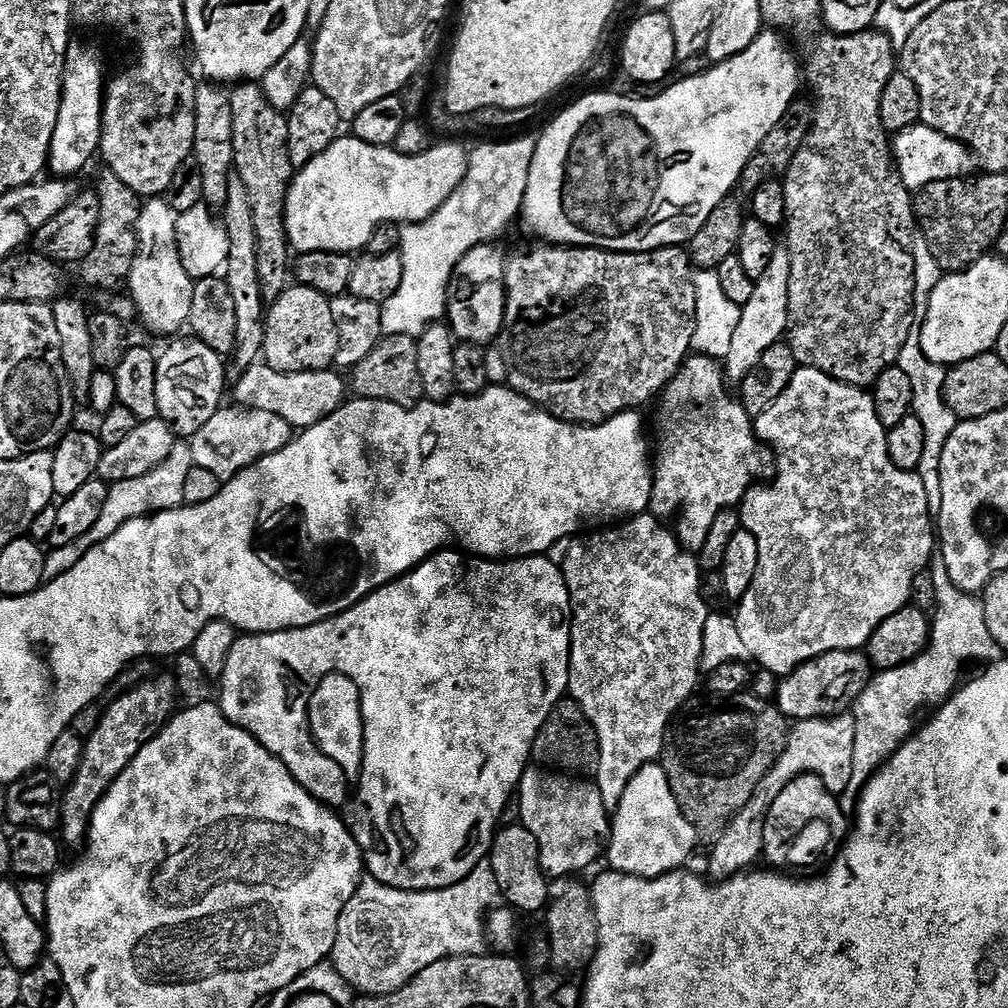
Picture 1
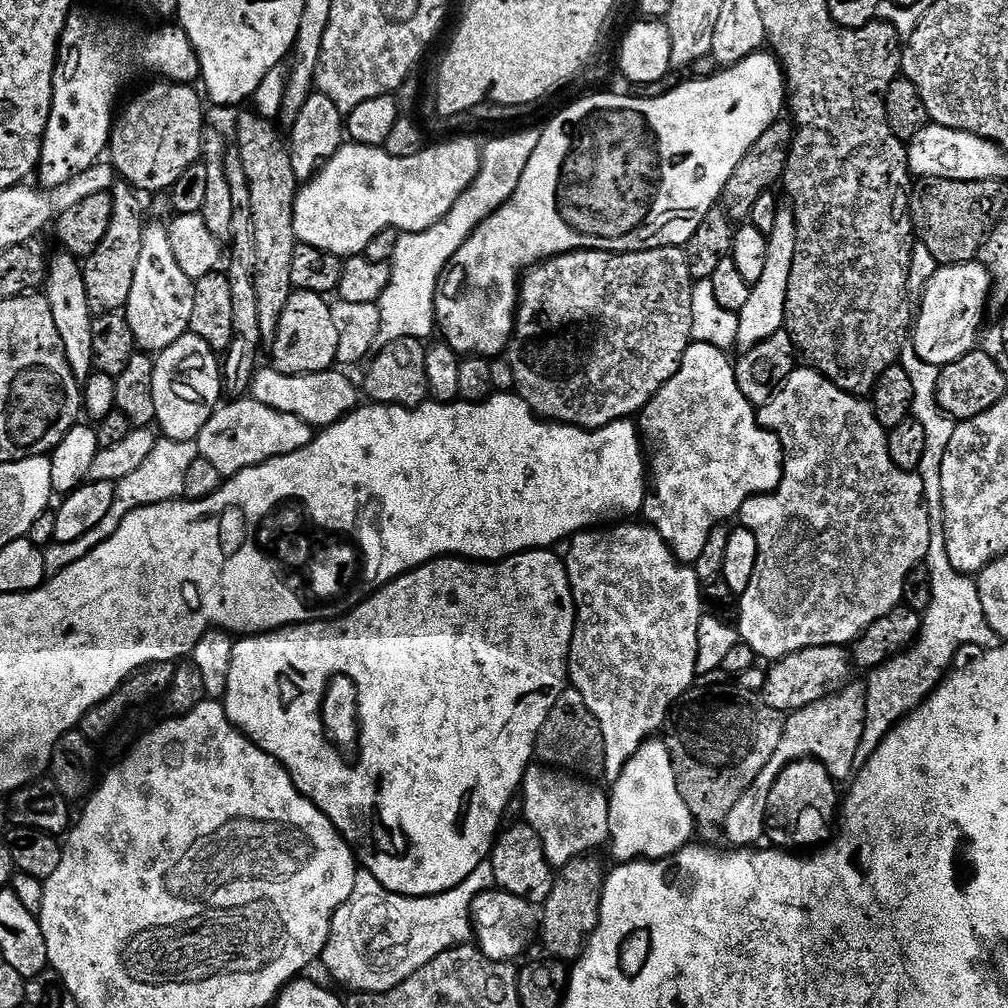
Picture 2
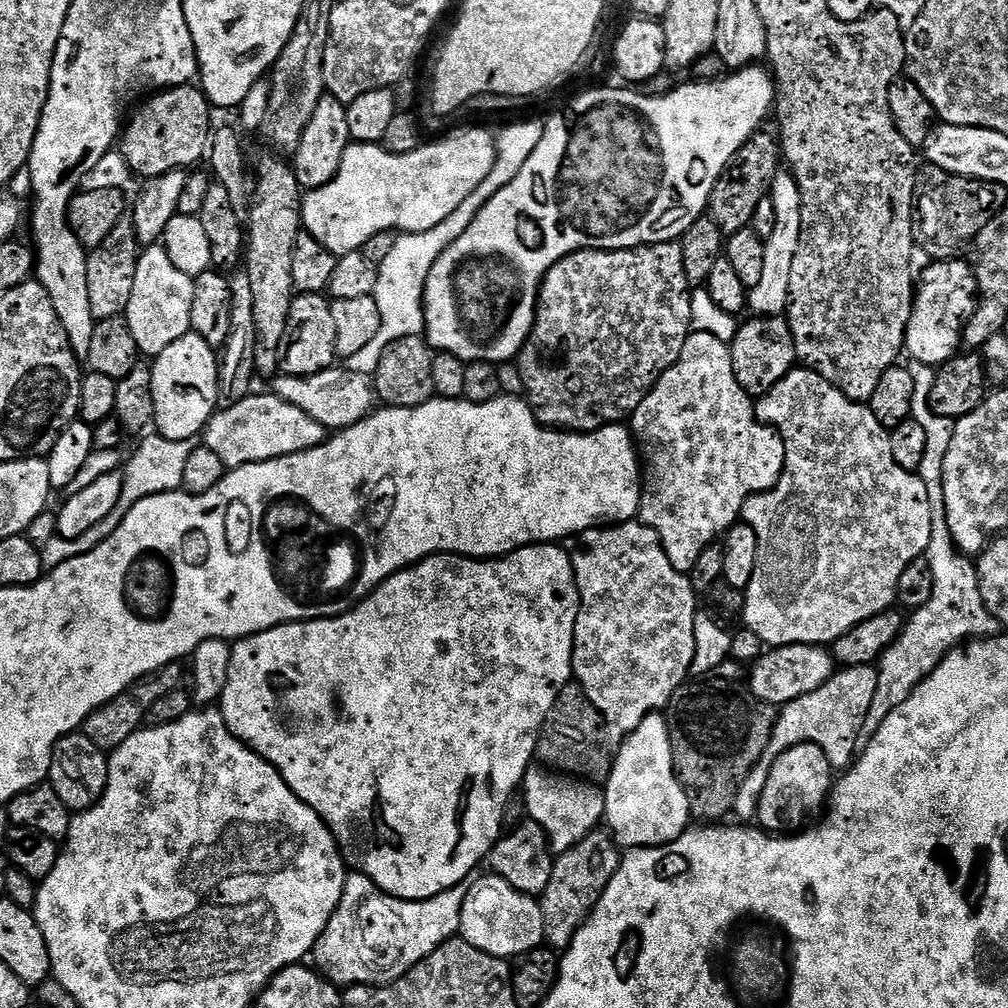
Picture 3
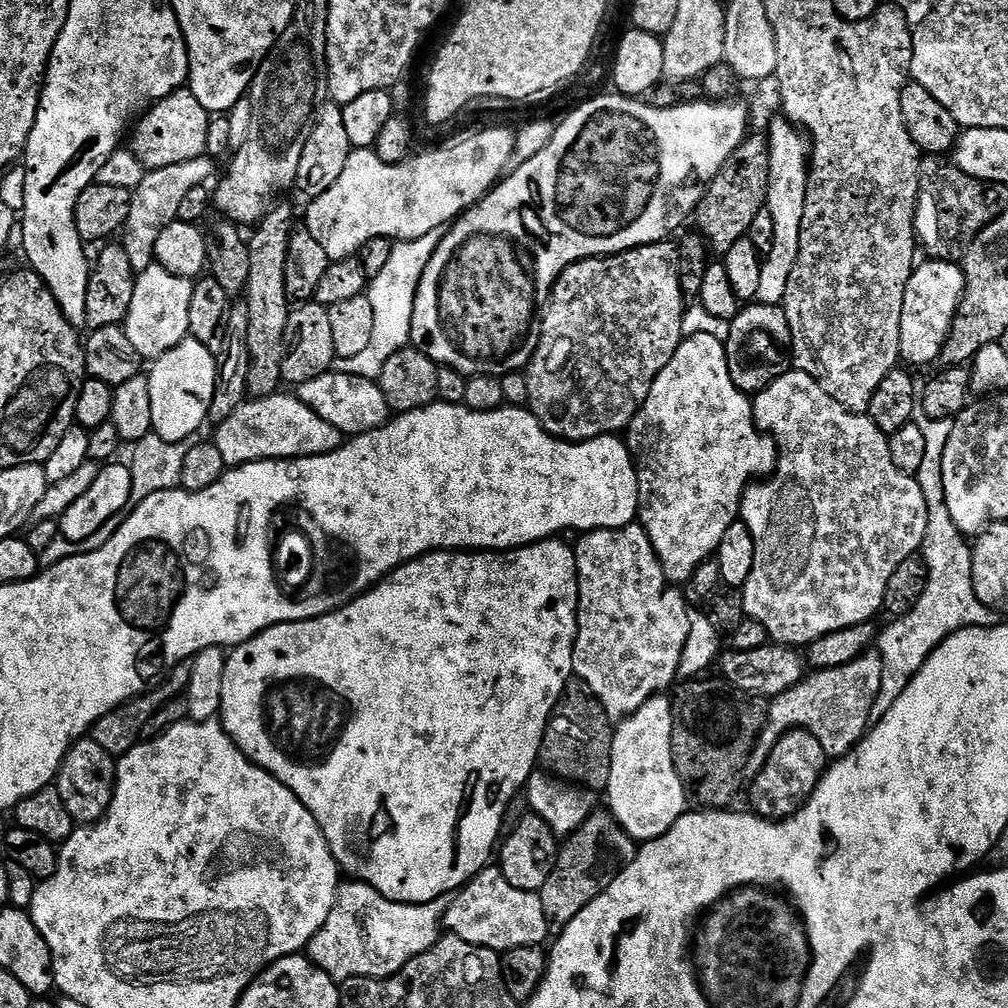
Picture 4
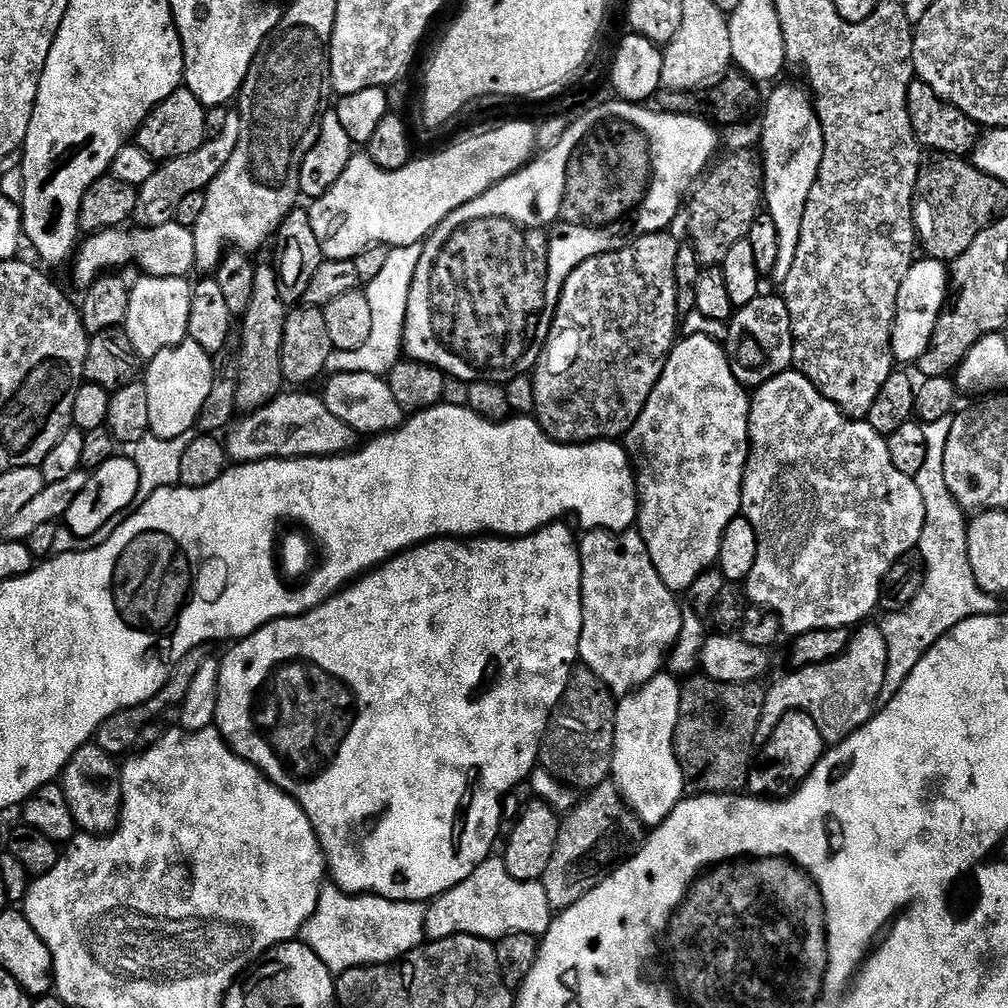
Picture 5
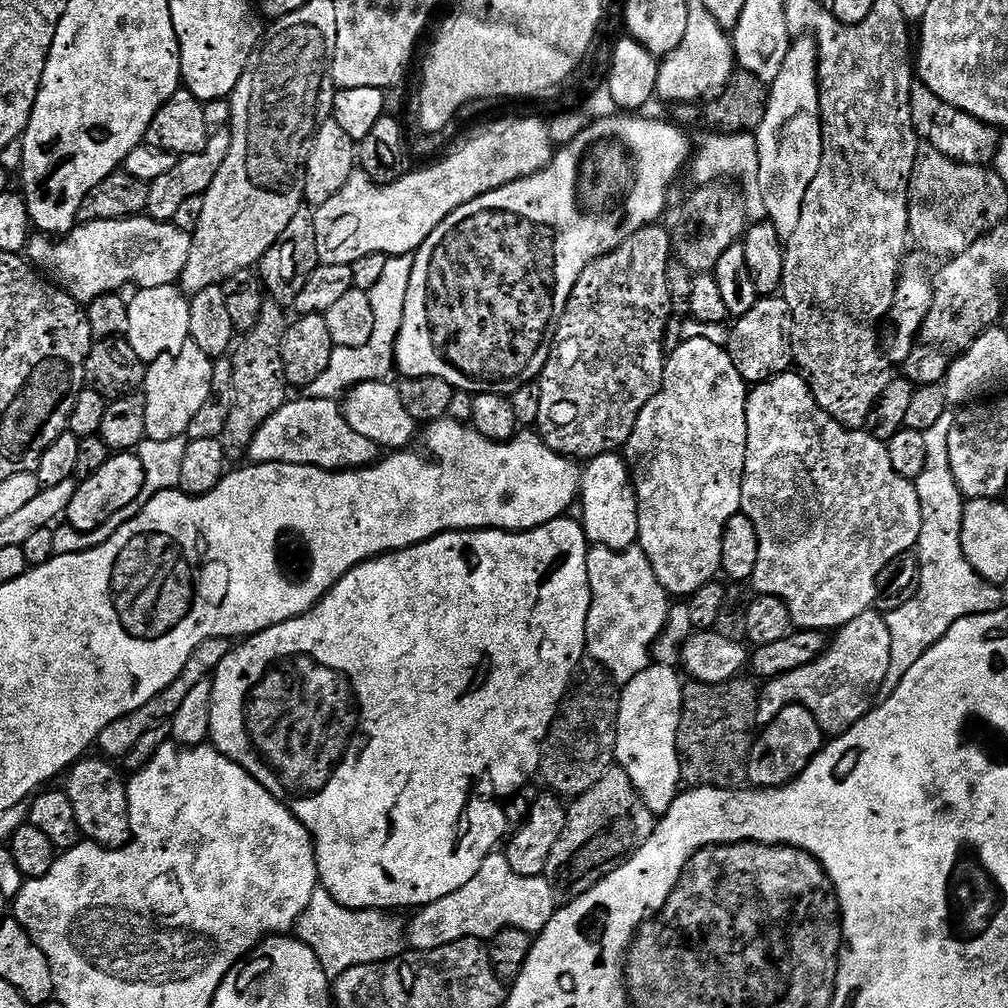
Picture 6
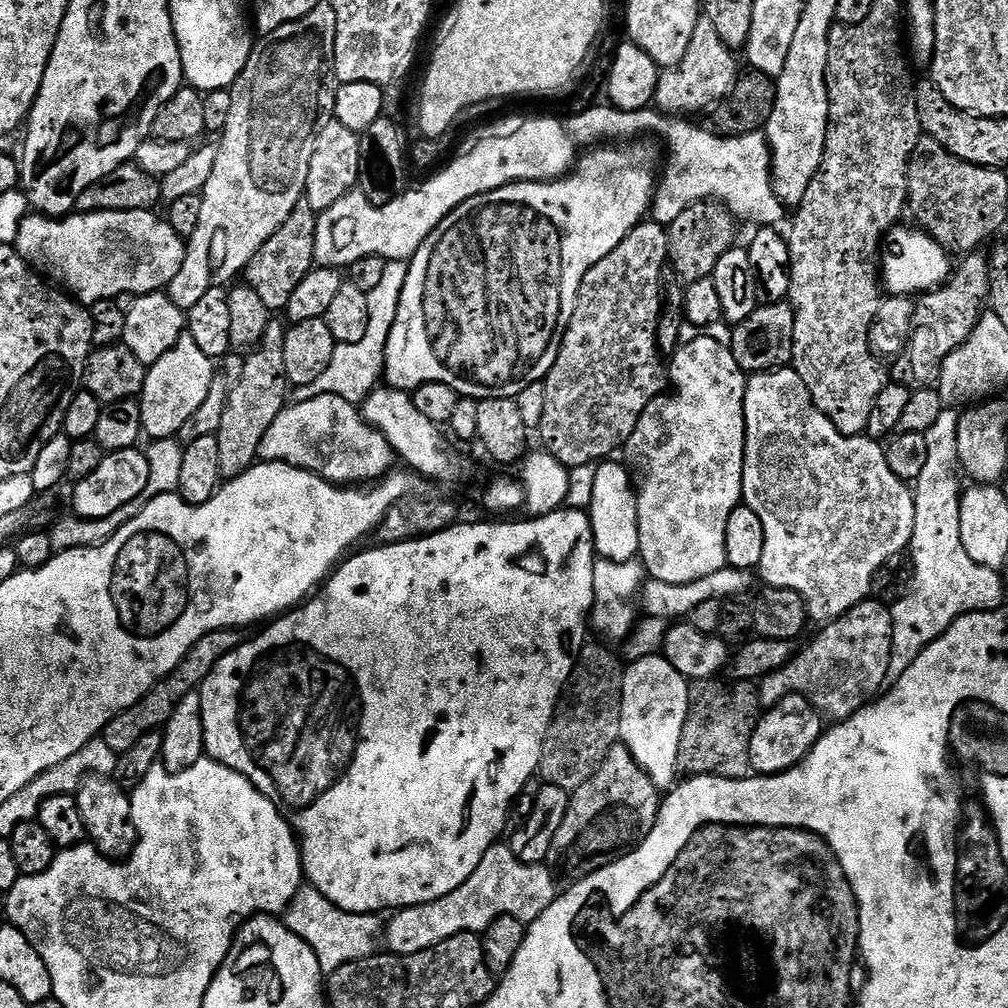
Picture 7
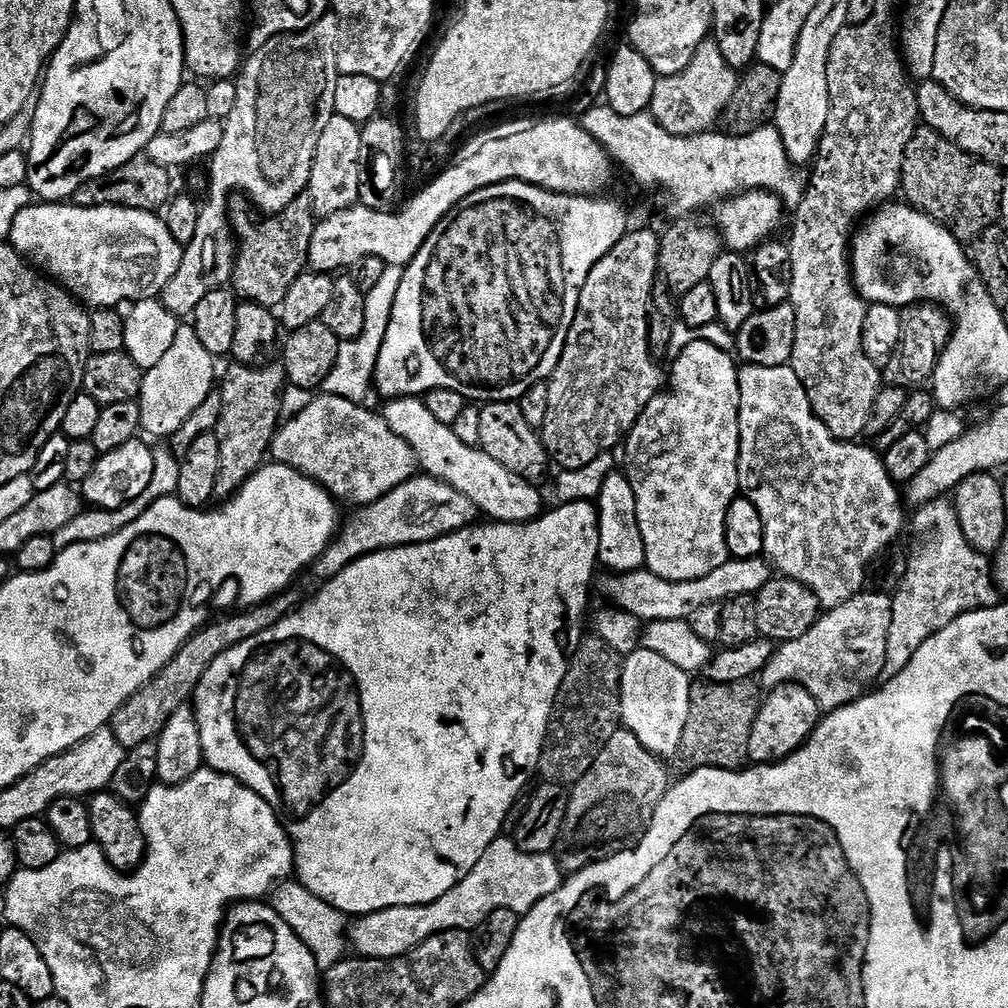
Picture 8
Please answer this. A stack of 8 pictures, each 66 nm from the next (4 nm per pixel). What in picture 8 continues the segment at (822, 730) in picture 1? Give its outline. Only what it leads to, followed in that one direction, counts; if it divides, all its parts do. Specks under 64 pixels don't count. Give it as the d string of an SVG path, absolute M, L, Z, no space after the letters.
M865 590L845 604L827 609L802 638L783 641L760 671L758 683L764 690L780 684L802 686L814 694L814 702L825 713L853 704L880 680L886 666L886 638L890 638L891 621L892 596Z

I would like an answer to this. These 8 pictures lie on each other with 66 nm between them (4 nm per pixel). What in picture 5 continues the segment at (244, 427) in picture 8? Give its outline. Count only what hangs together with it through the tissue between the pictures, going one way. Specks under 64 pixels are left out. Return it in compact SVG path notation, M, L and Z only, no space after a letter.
M257 263L254 274L254 294L250 306L242 318L238 332L240 336L240 361L238 367L238 398L236 407L241 413L257 412L281 395L286 381L282 374L282 334L286 330L286 318L290 308L280 293L280 282L271 263Z

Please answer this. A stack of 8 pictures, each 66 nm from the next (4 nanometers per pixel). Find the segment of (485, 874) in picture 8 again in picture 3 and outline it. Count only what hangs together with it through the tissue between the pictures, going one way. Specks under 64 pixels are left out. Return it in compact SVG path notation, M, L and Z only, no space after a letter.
M487 875L468 884L460 915L459 935L462 939L486 954L501 958L519 958L541 947L545 939L539 899L514 890L510 882L498 875Z

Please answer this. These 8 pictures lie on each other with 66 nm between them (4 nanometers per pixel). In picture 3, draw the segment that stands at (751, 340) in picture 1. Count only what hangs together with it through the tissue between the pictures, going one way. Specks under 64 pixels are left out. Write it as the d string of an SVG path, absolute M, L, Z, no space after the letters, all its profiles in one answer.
M791 171L777 172L770 198L774 202L774 234L765 243L766 259L762 269L762 279L748 293L748 308L757 317L767 318L780 316L788 307L790 294L790 270L794 267L794 254L798 254L798 238L802 234L802 198L798 190L798 182Z

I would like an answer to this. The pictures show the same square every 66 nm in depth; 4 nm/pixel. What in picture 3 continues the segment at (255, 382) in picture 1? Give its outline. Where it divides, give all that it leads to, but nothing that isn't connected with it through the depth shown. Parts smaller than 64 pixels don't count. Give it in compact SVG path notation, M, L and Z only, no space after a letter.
M333 366L313 376L280 374L271 384L271 391L275 395L290 402L290 406L298 406L298 410L306 410L306 414L310 414L310 418L314 418L314 422L321 424L325 430L352 428L371 416L378 404L373 381L367 376L350 371L346 366Z

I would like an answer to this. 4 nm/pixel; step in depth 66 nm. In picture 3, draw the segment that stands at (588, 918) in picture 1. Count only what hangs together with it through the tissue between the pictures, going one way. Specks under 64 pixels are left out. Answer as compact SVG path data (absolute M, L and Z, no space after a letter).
M607 831L591 832L578 846L559 853L555 857L550 882L544 895L539 897L544 923L544 939L553 950L567 950L572 939L602 898L606 886L620 869L622 849Z

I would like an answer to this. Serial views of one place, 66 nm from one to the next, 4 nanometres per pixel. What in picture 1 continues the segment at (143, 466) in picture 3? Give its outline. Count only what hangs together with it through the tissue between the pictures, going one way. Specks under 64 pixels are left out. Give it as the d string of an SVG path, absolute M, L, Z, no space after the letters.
M180 442L170 454L170 458L166 458L166 462L162 466L150 470L150 474L142 474L142 478L126 478L126 482L112 484L108 490L106 506L102 506L102 514L98 514L98 522L94 522L94 526L90 526L90 530L86 530L86 534L82 534L82 538L61 548L52 548L45 555L45 581L62 578L62 574L66 574L66 570L74 570L74 566L78 566L78 562L82 562L82 558L86 558L86 554L90 550L94 550L94 546L106 542L106 538L110 538L126 522L181 507L184 504L182 493L184 493L186 478L190 475L193 466L191 447L187 443Z

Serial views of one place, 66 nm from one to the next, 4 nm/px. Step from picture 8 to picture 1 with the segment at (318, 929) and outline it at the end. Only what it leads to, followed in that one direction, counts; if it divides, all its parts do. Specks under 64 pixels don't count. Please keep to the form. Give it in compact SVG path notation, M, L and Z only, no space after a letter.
M482 862L462 882L449 888L429 888L427 892L407 892L391 888L365 875L356 887L354 898L346 902L338 922L338 934L330 960L338 975L357 993L385 996L406 986L426 966L448 956L479 956L486 948L486 917L501 899L500 887L494 878L491 863Z

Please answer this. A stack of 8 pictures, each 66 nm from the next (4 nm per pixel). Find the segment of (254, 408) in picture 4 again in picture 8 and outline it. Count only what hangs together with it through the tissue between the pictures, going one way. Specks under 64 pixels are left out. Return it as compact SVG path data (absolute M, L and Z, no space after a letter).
M327 394L317 395L306 406L306 410L287 417L281 423L272 439L270 456L275 463L291 464L303 476L322 485L333 500L341 505L363 506L378 502L378 498L390 494L390 490L402 486L402 482L411 480L418 472L414 450L410 450L408 443L394 434L394 430L390 430L379 411L371 412L364 404L355 404L341 396Z

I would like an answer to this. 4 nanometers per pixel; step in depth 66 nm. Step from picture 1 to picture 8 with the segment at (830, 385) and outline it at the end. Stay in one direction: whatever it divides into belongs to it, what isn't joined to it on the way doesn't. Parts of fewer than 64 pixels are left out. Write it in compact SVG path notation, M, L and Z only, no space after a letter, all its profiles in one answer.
M744 364L743 367L739 369L739 373L740 377L738 378L738 390L740 391L740 457L738 458L738 478L740 479L740 492L742 493L743 499L754 502L755 508L758 509L758 514L762 514L762 526L764 527L763 555L767 557L767 559L770 561L771 567L775 569L775 571L779 573L781 577L789 580L797 580L798 582L802 582L802 586L809 588L818 598L821 609L827 610L830 608L836 608L839 606L839 604L845 604L845 602L850 598L854 598L855 596L860 595L861 592L865 591L869 566L872 565L873 560L875 560L877 556L889 551L889 549L895 545L892 543L899 538L900 531L902 531L903 528L906 528L906 516L904 520L904 508L906 509L906 506L902 501L901 489L898 487L896 481L890 478L890 474L886 470L881 453L873 450L871 447L868 447L869 449L859 448L861 445L856 442L836 440L834 438L834 434L830 434L830 430L826 430L826 426L814 414L812 403L806 394L806 390L802 386L802 382L798 378L798 374L794 374L794 370L790 366L785 366L783 368L771 368L770 366L754 366L753 364Z

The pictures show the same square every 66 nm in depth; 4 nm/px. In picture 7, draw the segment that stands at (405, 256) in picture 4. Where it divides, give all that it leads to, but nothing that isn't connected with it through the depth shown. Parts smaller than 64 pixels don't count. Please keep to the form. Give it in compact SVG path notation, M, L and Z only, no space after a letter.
M390 260L378 286L368 293L369 318L366 322L366 338L362 342L353 344L337 344L334 358L326 370L317 380L310 382L310 386L295 386L290 396L295 402L310 402L310 398L318 398L322 394L335 392L337 396L346 398L346 402L360 406L365 398L381 383L384 375L384 355L386 342L390 338L390 330L394 326L394 318L398 314L398 302L402 298L402 286L406 286L408 264L402 260Z

